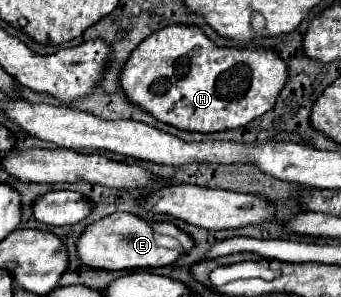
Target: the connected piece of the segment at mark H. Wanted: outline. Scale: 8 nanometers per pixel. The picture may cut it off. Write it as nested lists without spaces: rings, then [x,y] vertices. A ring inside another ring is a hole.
[[[169,25],[159,33],[153,33],[131,53],[123,67],[119,83],[131,103],[151,113],[155,119],[187,131],[225,131],[243,127],[265,111],[273,109],[279,89],[287,83],[287,65],[279,61],[271,49],[239,49],[239,47],[217,47],[199,27],[195,25]]]

